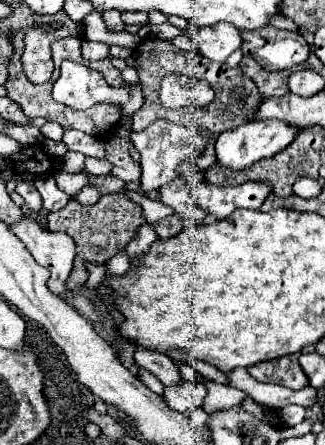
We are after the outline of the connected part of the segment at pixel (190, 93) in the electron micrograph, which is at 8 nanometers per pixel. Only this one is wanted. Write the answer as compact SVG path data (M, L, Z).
M164 76L160 86L160 104L166 110L184 108L194 104L202 106L210 102L210 90L204 80L192 80L186 76Z

